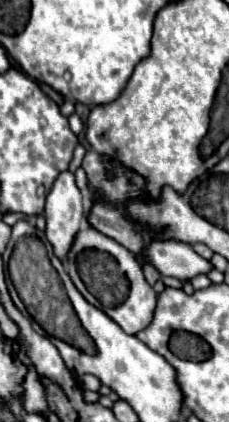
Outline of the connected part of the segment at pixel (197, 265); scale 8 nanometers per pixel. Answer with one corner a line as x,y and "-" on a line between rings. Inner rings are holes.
156,239
146,245
146,249
136,255
140,267
154,265
154,269
162,277
176,277
180,281
190,281
200,273
208,273
212,269
210,261
202,259
192,245
174,241
174,239

